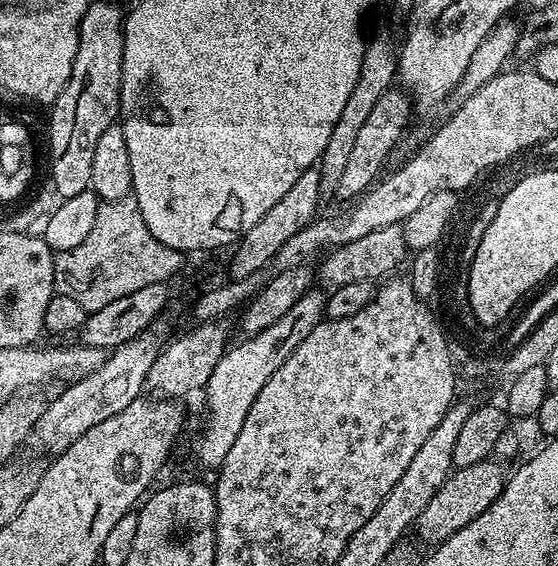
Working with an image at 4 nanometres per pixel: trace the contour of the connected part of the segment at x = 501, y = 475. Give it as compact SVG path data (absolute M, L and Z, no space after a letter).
M496 459L471 463L471 467L454 469L449 474L447 483L443 483L443 487L435 491L431 503L423 507L423 515L419 515L415 533L418 533L429 547L443 544L451 535L455 535L455 531L467 527L471 519L479 519L479 515L483 515L483 511L487 511L487 507L491 507L491 503L499 499L499 495L505 489L506 480L506 466Z

